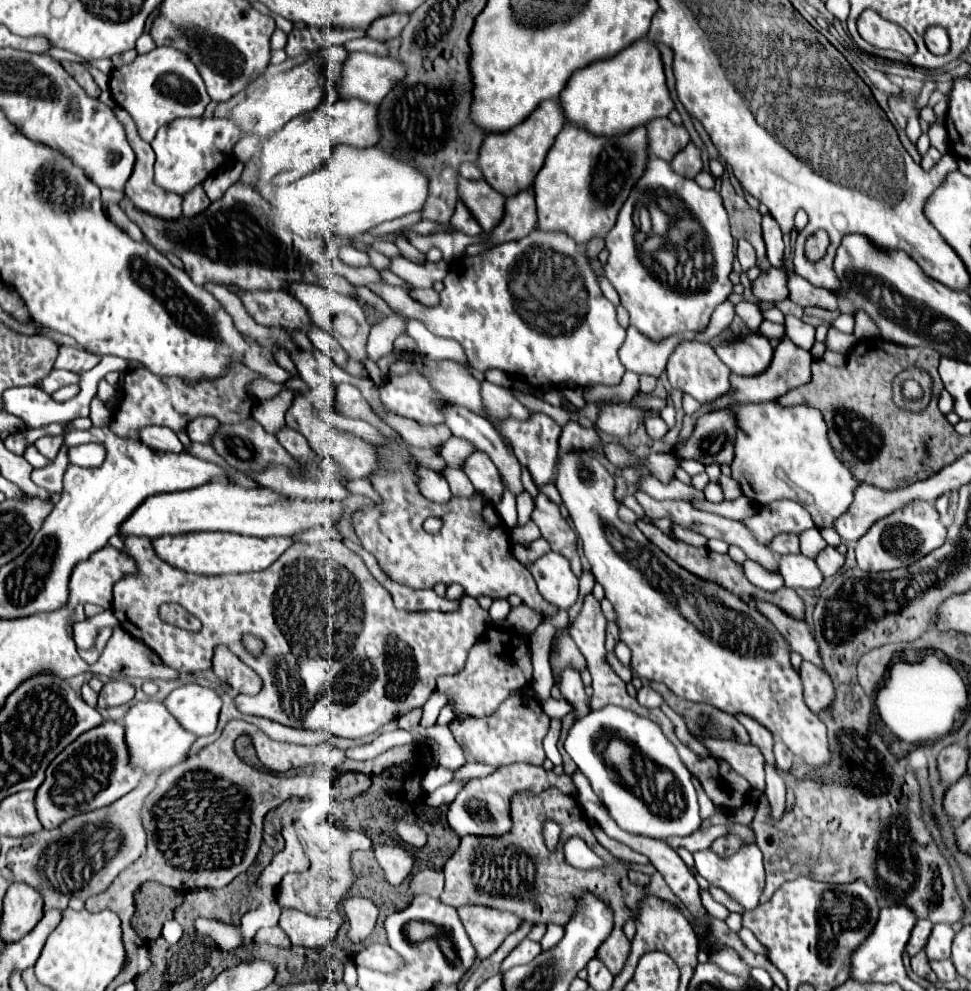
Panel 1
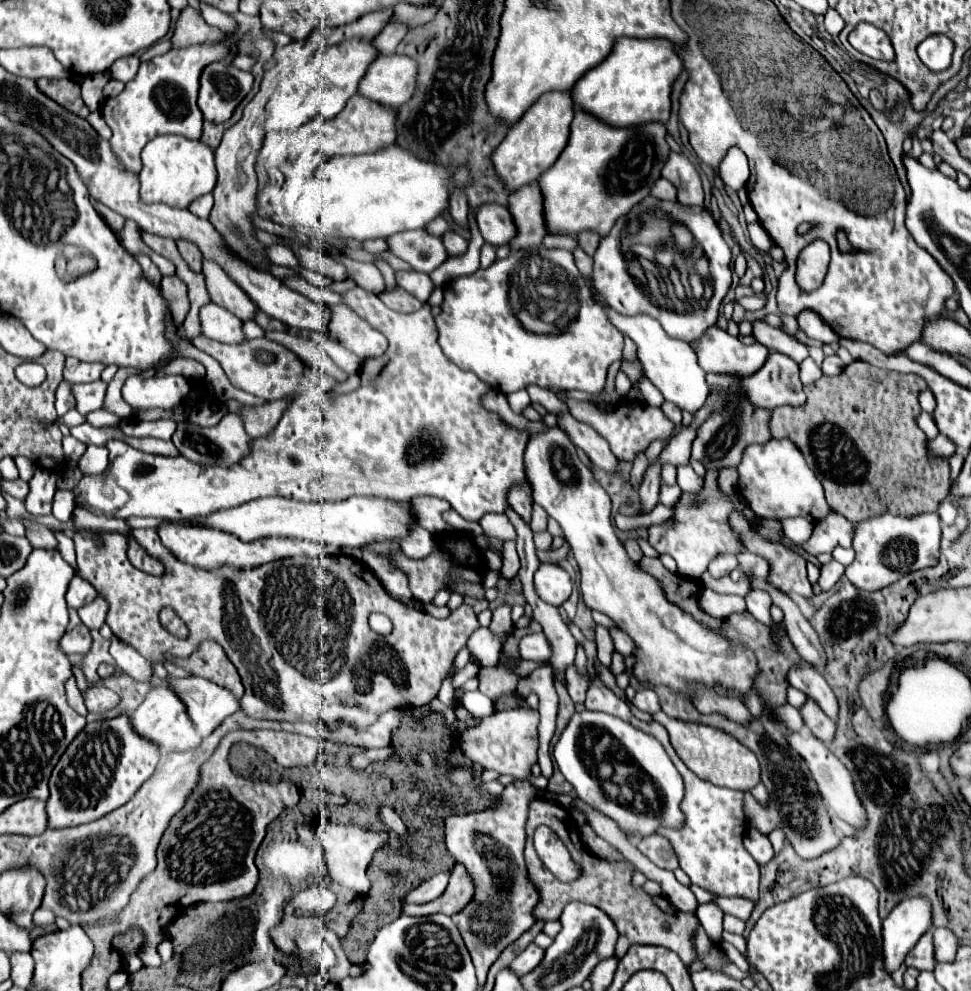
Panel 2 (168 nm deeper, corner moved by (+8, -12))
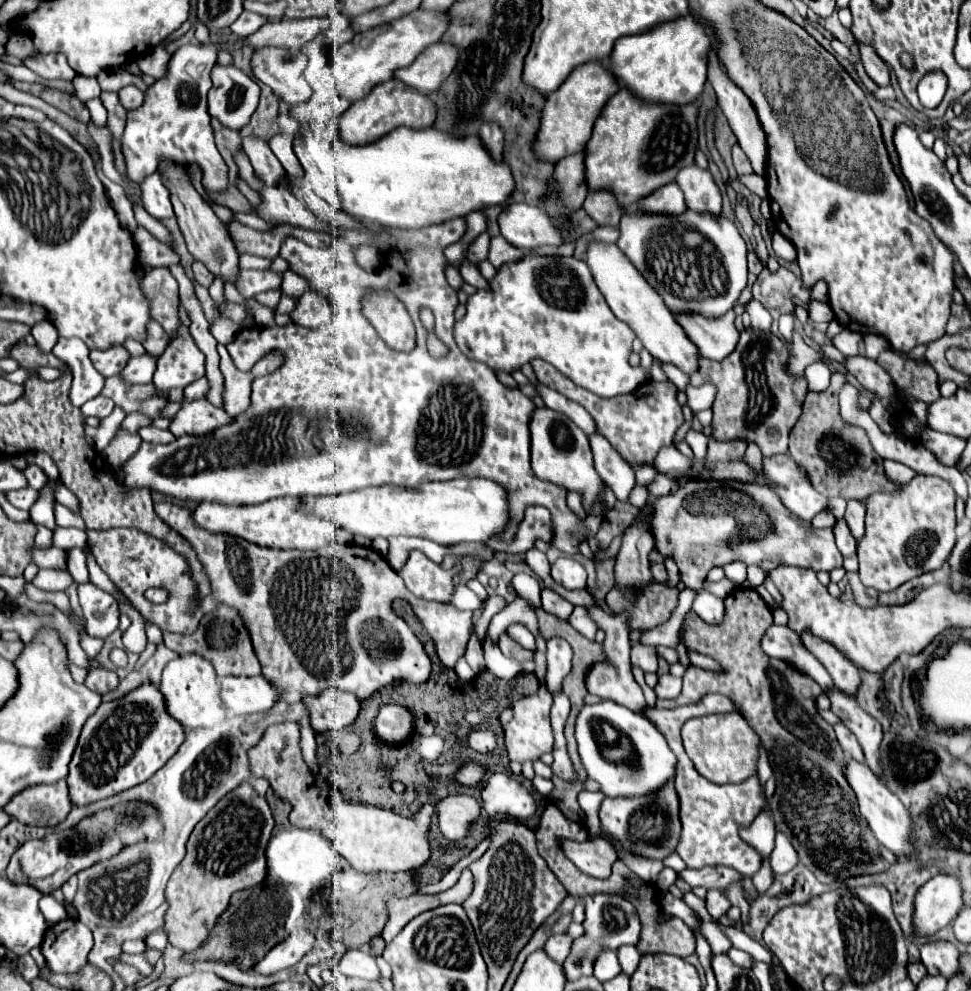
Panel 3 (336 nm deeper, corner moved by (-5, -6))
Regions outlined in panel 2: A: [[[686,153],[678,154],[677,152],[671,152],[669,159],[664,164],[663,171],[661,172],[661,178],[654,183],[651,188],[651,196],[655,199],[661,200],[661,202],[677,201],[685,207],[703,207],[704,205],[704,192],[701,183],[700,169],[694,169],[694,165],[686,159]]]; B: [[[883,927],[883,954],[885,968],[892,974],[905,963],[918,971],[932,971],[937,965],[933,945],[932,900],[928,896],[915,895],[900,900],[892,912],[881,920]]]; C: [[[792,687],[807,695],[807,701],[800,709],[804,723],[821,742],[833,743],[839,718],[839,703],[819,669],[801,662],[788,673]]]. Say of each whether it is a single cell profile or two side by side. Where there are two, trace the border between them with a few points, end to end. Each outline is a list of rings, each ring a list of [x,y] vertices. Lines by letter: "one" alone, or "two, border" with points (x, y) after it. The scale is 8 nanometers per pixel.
A: two, border (661, 178), (665, 178), (675, 189), (677, 200)
B: two, border (932, 927), (910, 949), (904, 959), (905, 962)
C: two, border (807, 698), (810, 697), (836, 724)

